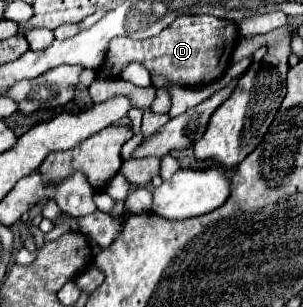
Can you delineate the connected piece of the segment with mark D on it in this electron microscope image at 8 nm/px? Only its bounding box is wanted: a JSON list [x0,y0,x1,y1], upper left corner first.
[110,16,238,86]

